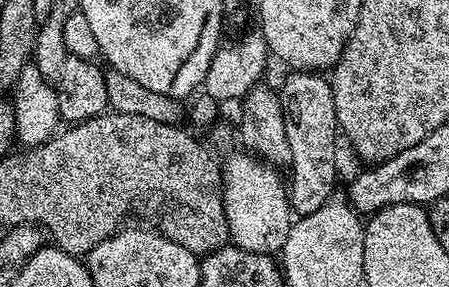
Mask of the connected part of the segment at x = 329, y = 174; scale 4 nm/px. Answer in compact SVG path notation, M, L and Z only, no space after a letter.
M291 72L283 82L281 89L283 100L283 115L285 116L285 136L289 136L289 152L291 161L289 171L289 197L292 211L300 215L317 212L336 193L335 190L335 134L337 138L337 123L335 121L335 105L330 81L319 72Z

